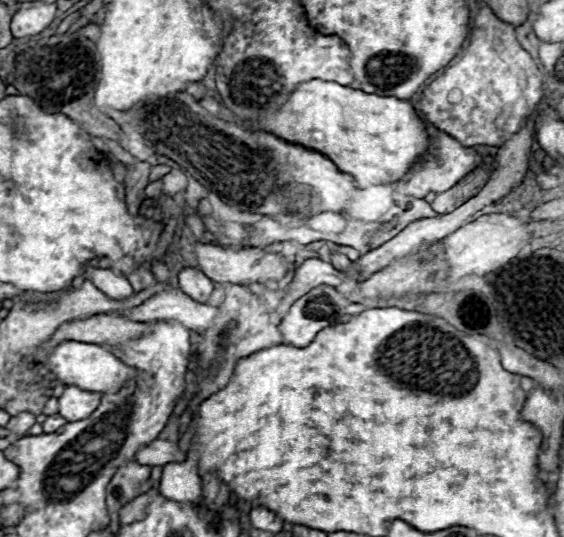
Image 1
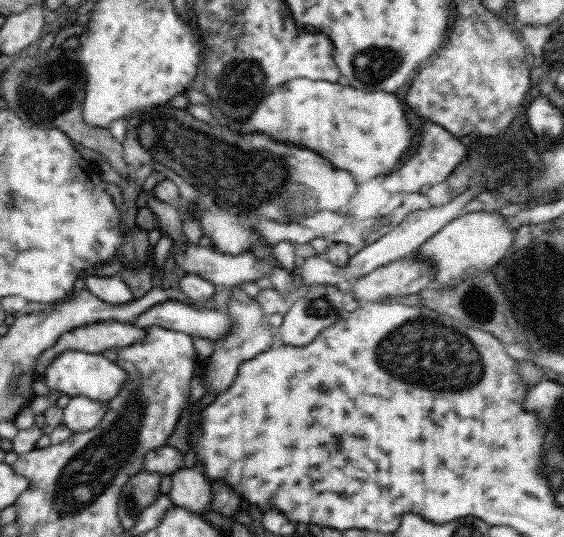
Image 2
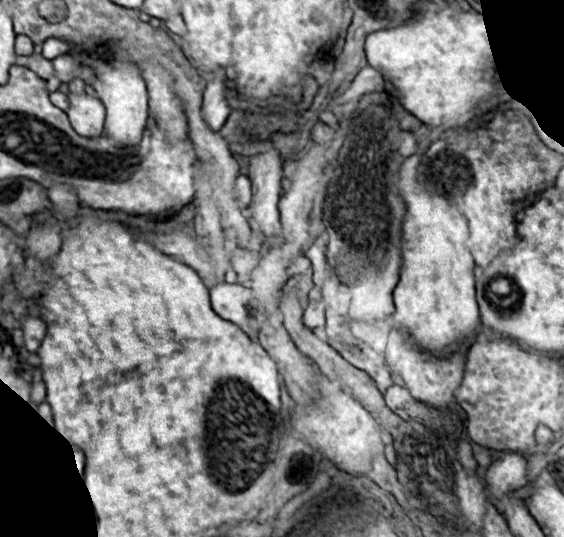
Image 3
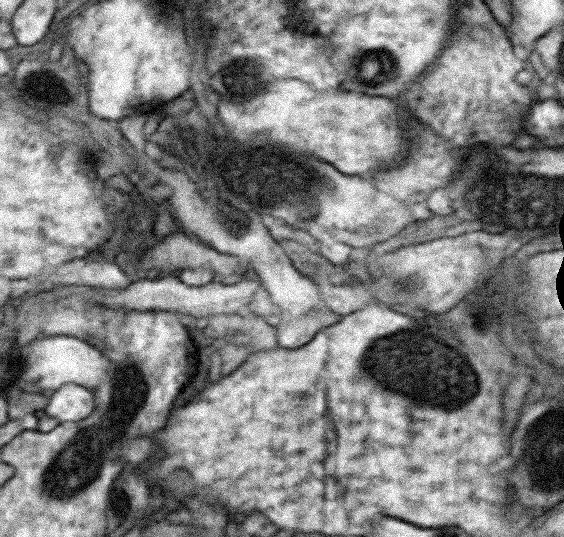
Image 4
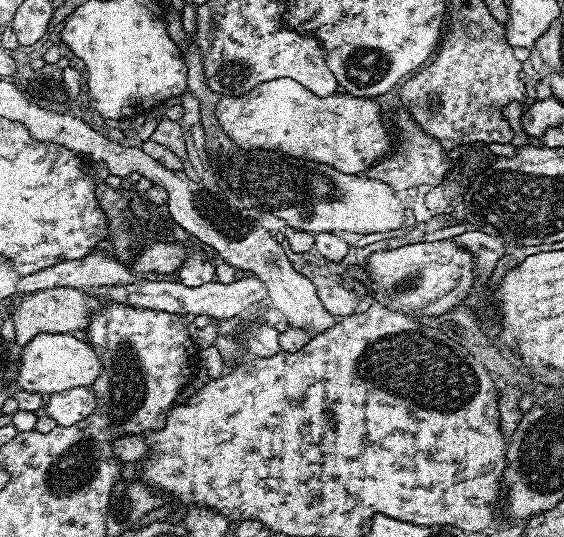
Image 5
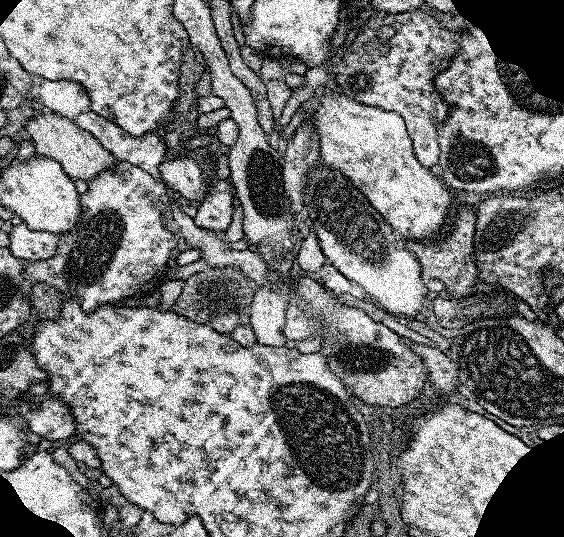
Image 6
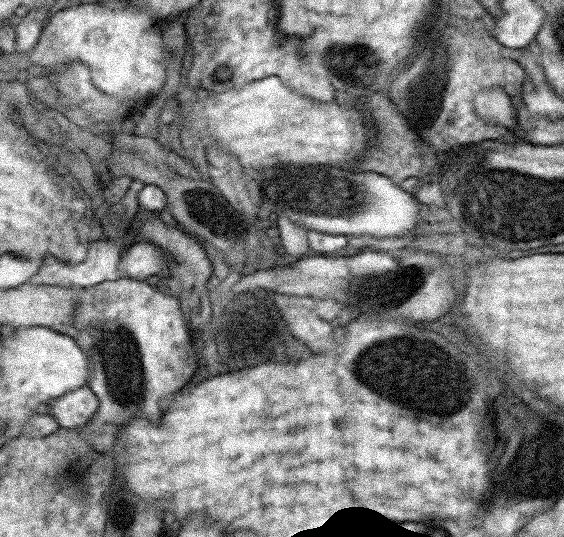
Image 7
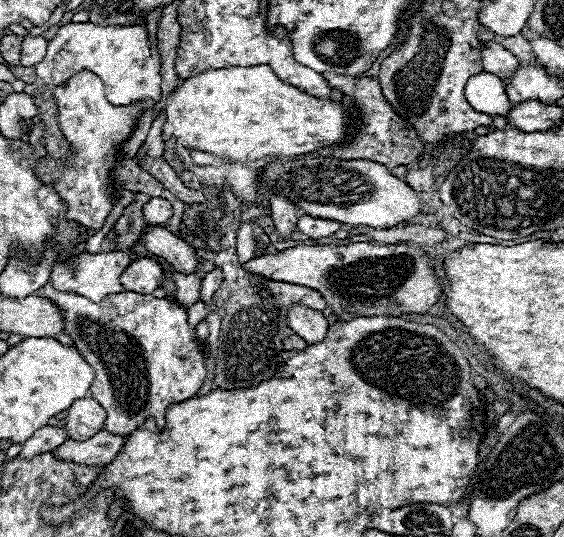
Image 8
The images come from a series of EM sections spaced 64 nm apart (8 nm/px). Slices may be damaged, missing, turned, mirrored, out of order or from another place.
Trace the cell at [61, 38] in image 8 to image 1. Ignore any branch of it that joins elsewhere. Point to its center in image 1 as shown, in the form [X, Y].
[157, 38]

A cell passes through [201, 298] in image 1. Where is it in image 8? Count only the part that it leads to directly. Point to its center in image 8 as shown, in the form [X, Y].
[160, 241]

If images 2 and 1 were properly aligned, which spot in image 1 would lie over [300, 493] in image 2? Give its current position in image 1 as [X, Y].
[288, 494]

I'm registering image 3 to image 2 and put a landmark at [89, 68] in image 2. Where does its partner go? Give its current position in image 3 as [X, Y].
[421, 27]

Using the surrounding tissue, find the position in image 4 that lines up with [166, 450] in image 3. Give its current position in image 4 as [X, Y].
[415, 438]

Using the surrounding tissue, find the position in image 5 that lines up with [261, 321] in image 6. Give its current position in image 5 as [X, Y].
[299, 323]

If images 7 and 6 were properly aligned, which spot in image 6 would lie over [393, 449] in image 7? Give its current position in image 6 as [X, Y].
[253, 478]

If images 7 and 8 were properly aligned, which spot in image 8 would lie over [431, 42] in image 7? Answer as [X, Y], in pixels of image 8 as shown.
[424, 30]

